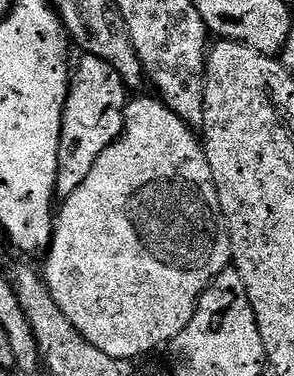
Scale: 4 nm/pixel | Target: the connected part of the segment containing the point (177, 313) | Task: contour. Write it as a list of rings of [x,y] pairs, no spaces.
[[[156,96],[137,98],[134,102],[132,99],[125,107],[125,131],[121,137],[105,149],[99,160],[95,160],[87,180],[83,180],[83,184],[79,184],[79,188],[75,188],[75,192],[71,192],[71,196],[67,196],[60,203],[53,223],[53,242],[43,261],[45,261],[43,277],[51,300],[55,300],[63,316],[67,316],[67,320],[71,320],[71,324],[75,324],[78,332],[87,340],[91,340],[91,344],[95,344],[99,352],[107,352],[107,356],[126,360],[125,358],[141,358],[144,354],[159,349],[160,346],[168,347],[173,343],[179,332],[183,332],[183,328],[191,324],[191,316],[195,316],[197,301],[201,299],[203,292],[212,284],[215,276],[219,276],[219,272],[230,269],[233,261],[229,229],[221,214],[215,180],[211,176],[211,164],[207,164],[202,139],[195,133],[194,127],[179,120],[179,116],[175,116]]]

